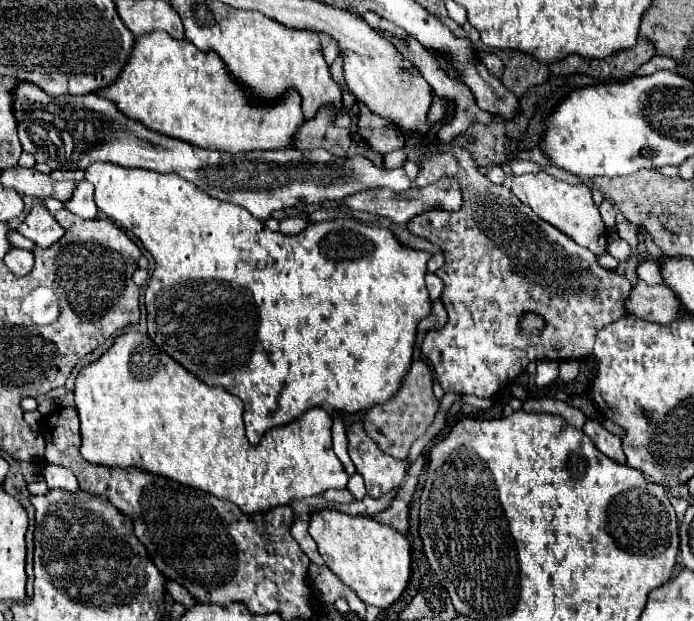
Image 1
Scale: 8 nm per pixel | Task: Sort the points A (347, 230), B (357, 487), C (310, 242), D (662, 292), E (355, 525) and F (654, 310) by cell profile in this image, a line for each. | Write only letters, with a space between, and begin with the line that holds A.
A C
B
D F
E

